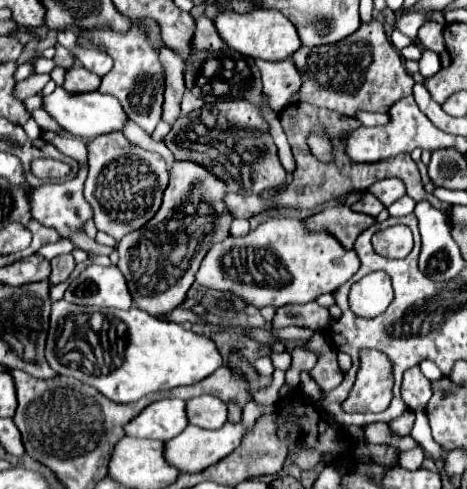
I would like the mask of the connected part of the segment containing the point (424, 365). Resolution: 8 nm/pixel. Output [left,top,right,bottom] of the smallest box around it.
[419,360,443,381]

